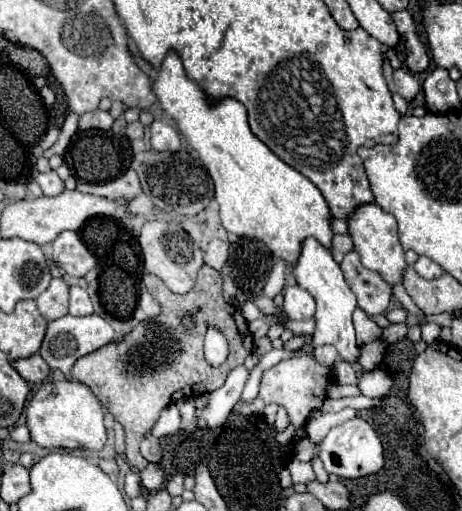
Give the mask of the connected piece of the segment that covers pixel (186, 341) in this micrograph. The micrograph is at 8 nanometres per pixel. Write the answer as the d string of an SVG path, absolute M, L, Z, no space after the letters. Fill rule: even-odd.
M203 266L199 272L203 272L203 292L207 292L207 308L199 308L195 320L187 316L189 308L183 308L183 304L165 306L157 318L137 324L123 342L107 344L107 348L99 348L99 352L83 356L83 360L77 360L71 370L73 378L87 384L101 400L101 404L123 426L127 436L125 456L129 464L139 472L149 464L141 456L141 440L157 422L159 412L181 398L195 398L197 394L221 388L227 380L227 374L235 366L241 366L253 350L253 338L247 328L247 320L243 318L239 308L227 304L221 296L221 274L209 266ZM209 326L223 332L229 342L229 356L221 364L221 368L209 366L203 358L203 338Z

